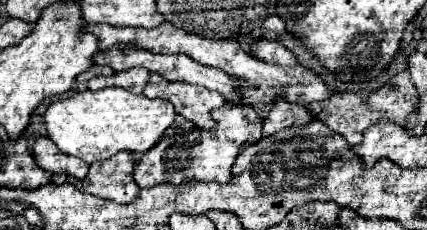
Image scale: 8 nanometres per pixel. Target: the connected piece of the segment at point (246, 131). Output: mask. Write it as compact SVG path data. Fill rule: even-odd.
M223 104L221 108L211 112L217 125L211 130L193 130L187 134L165 136L157 148L145 152L133 168L133 178L139 186L155 186L155 184L183 184L189 180L201 182L225 182L231 176L231 166L241 152L243 144L255 144L261 140L263 120L255 112L253 106L237 106Z

